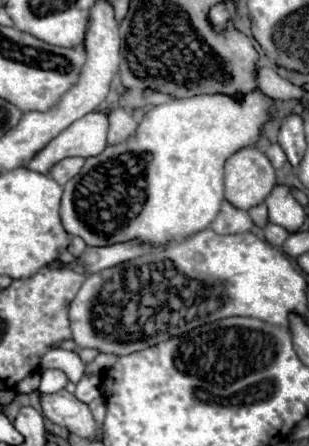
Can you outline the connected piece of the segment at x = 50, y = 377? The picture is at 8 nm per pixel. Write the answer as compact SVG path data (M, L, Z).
M43 370L41 372L41 386L39 386L39 392L43 394L53 394L53 392L59 392L65 388L67 384L67 376L63 370Z

